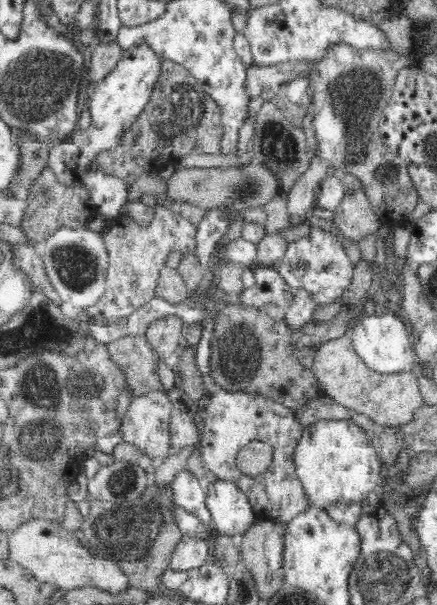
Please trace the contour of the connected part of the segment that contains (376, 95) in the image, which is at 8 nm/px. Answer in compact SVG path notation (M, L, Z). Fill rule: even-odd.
M340 44L329 51L328 58L316 69L311 68L307 62L279 63L266 69L259 66L249 68L246 73L244 89L248 91L250 101L253 97L262 93L261 88L263 85L265 87L281 86L289 80L297 79L297 77L310 77L312 83L314 83L316 93L309 120L314 125L317 149L321 158L329 161L329 165L333 169L335 167L341 169L341 172L353 165L353 175L365 186L364 191L368 194L373 211L376 211L378 216L389 215L389 219L402 219L401 223L406 223L407 218L405 218L405 215L409 215L409 211L413 211L413 203L417 203L417 191L413 191L414 186L410 182L410 176L406 174L405 165L399 165L397 159L389 153L389 147L385 147L384 139L381 139L381 135L379 135L379 117L382 115L381 111L385 107L387 97L393 92L393 83L398 75L398 69L407 68L407 63L411 62L412 57L411 59L409 57L405 59L393 51L363 52L349 48L345 44ZM337 51L345 53L345 75L337 75L337 79L335 79L335 53ZM355 131L363 131L363 133L367 133L367 137L353 135Z

